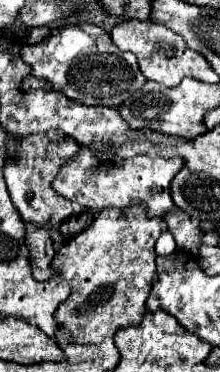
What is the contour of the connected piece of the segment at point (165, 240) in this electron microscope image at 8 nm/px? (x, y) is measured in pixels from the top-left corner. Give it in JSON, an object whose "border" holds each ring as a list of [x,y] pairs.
{"border":[[[163,233],[159,239],[157,239],[157,253],[159,255],[169,255],[169,253],[173,253],[175,251],[175,239],[169,235],[169,233]]]}

